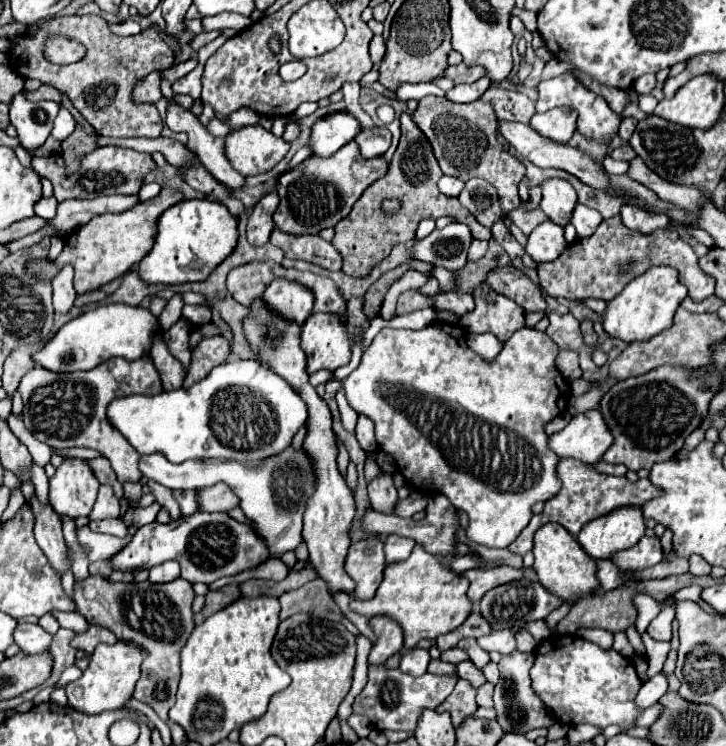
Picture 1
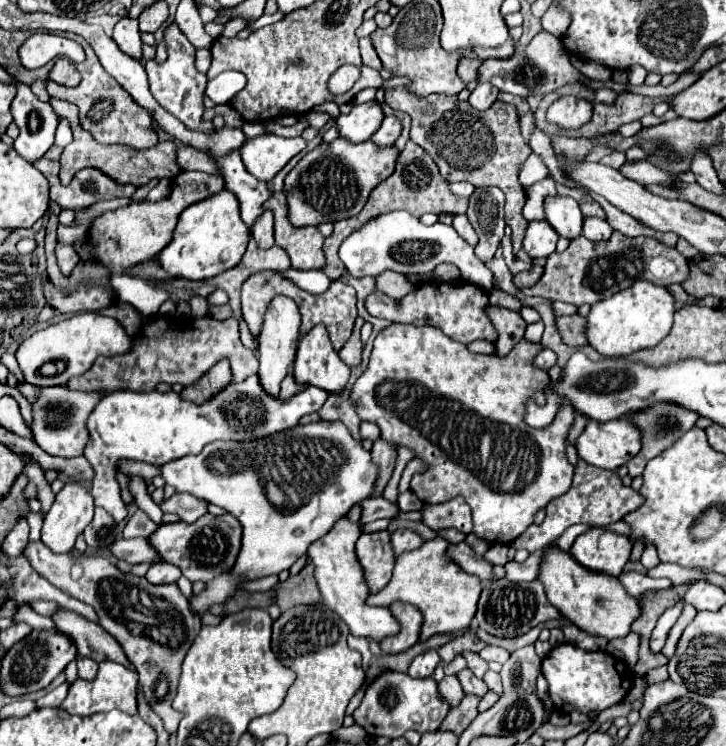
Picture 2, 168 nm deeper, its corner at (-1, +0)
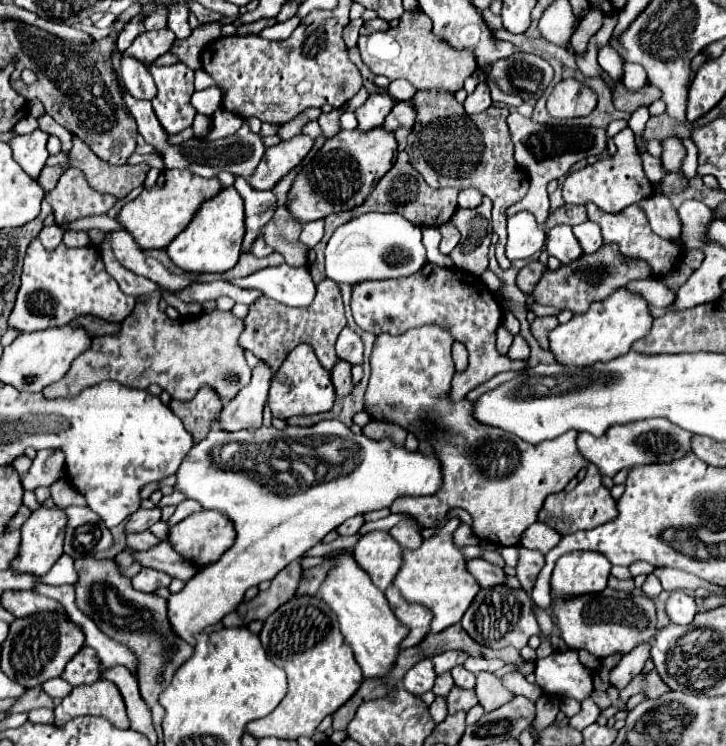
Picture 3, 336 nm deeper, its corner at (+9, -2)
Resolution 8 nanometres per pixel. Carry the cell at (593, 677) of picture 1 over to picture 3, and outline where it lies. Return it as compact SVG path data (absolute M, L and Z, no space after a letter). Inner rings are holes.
M555 651L535 661L537 685L551 697L583 701L593 691L593 675L577 659L577 651Z

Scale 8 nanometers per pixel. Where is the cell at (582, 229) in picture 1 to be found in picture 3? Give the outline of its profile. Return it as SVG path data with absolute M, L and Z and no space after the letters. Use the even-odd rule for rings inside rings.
M591 221L575 225L573 233L575 233L583 253L595 253L601 247L601 229L597 229L597 225L593 225Z

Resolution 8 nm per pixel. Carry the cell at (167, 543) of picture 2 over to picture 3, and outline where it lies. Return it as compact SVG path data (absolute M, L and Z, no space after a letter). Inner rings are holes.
M203 509L203 511L189 515L187 519L183 519L181 523L171 527L171 537L169 537L169 543L175 547L175 551L179 555L183 555L185 559L195 561L195 565L199 565L199 567L215 563L233 545L233 541L235 541L235 527L233 527L231 519L217 509L213 509L213 511Z

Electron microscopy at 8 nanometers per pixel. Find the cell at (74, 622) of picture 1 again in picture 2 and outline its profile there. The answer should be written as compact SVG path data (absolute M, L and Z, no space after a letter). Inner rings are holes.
M49 601L33 603L33 607L35 607L35 611L37 611L39 615L43 615L43 617L53 617L53 615L59 611L59 607L57 607L55 603L49 603Z

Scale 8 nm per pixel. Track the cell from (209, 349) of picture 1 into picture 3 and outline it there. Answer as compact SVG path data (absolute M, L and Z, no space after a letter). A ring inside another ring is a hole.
M199 389L191 401L171 401L169 409L183 421L185 429L193 437L193 443L199 443L211 431L211 423L221 413L223 403L213 389Z

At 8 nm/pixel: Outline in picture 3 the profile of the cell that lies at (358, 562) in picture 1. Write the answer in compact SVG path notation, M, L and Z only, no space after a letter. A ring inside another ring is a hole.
M373 531L357 541L353 557L357 565L369 573L371 581L385 591L403 563L401 553L401 545L387 531Z

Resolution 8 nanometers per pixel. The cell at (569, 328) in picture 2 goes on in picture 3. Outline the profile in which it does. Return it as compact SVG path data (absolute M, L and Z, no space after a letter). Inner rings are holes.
M537 317L531 323L531 335L539 341L539 345L543 349L547 349L547 333L549 333L549 329L555 329L557 325L559 325L557 317Z

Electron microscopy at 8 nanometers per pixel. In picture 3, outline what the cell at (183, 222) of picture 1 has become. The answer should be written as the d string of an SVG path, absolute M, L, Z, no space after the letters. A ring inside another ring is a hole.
M227 187L215 199L203 203L203 207L197 211L193 221L187 225L187 229L181 231L173 243L169 243L167 253L171 261L185 271L225 273L233 269L239 261L243 235L245 235L243 199L235 187Z

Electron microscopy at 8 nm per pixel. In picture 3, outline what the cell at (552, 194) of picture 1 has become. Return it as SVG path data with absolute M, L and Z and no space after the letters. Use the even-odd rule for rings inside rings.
M557 225L555 229L549 231L547 251L549 251L549 255L557 257L565 265L583 255L583 251L579 247L579 241L575 239L575 235L573 235L569 225Z

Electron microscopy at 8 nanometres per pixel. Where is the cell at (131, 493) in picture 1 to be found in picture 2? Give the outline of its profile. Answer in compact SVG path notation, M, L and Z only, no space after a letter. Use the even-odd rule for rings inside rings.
M137 509L133 513L133 517L127 521L125 529L123 529L123 537L149 537L153 531L157 529L157 525L149 519L149 515L141 509Z

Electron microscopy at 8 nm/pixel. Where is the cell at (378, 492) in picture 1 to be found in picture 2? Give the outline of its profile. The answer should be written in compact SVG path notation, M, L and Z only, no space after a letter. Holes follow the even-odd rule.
M377 439L377 441L373 443L371 455L373 455L373 461L375 461L377 467L379 467L379 477L377 477L375 487L373 487L373 497L381 497L385 485L387 485L389 479L391 479L393 467L395 467L395 447L389 445L389 443L383 443L383 439Z

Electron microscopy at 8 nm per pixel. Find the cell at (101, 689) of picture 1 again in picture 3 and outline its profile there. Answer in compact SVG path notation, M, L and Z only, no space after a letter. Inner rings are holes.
M99 679L93 685L75 687L61 701L61 705L55 707L55 725L61 727L67 721L81 715L105 717L117 729L129 729L129 719L125 713L125 703L121 699L121 693L107 679Z

